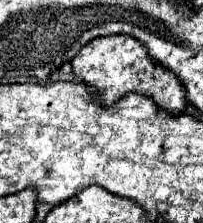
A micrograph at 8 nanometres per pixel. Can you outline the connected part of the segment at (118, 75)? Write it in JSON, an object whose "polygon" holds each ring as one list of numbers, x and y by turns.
{"polygon":[[109,35,93,39,91,43,83,45,83,49,79,49,79,53,71,61,71,67,83,83,95,89,95,103,113,105,127,93,141,93,145,97,151,97,157,107,169,115,179,115,185,109,187,101,179,79,171,71,159,67,157,63,151,63,147,57,147,49,137,39,131,39,127,35]]}

